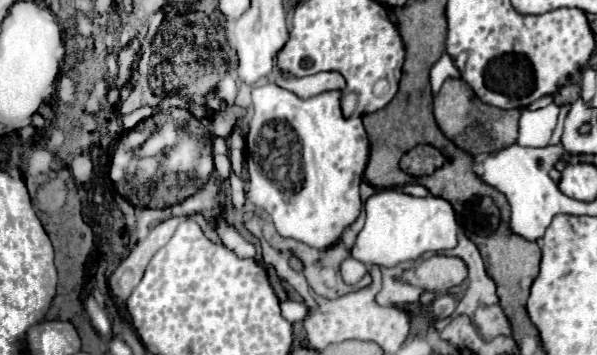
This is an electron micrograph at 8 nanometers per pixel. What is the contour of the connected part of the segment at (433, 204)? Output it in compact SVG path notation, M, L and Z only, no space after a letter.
M380 190L366 200L364 210L364 228L352 246L352 256L364 264L392 268L402 262L416 260L426 252L438 252L456 246L456 216L450 202L442 198L416 198L400 190Z

